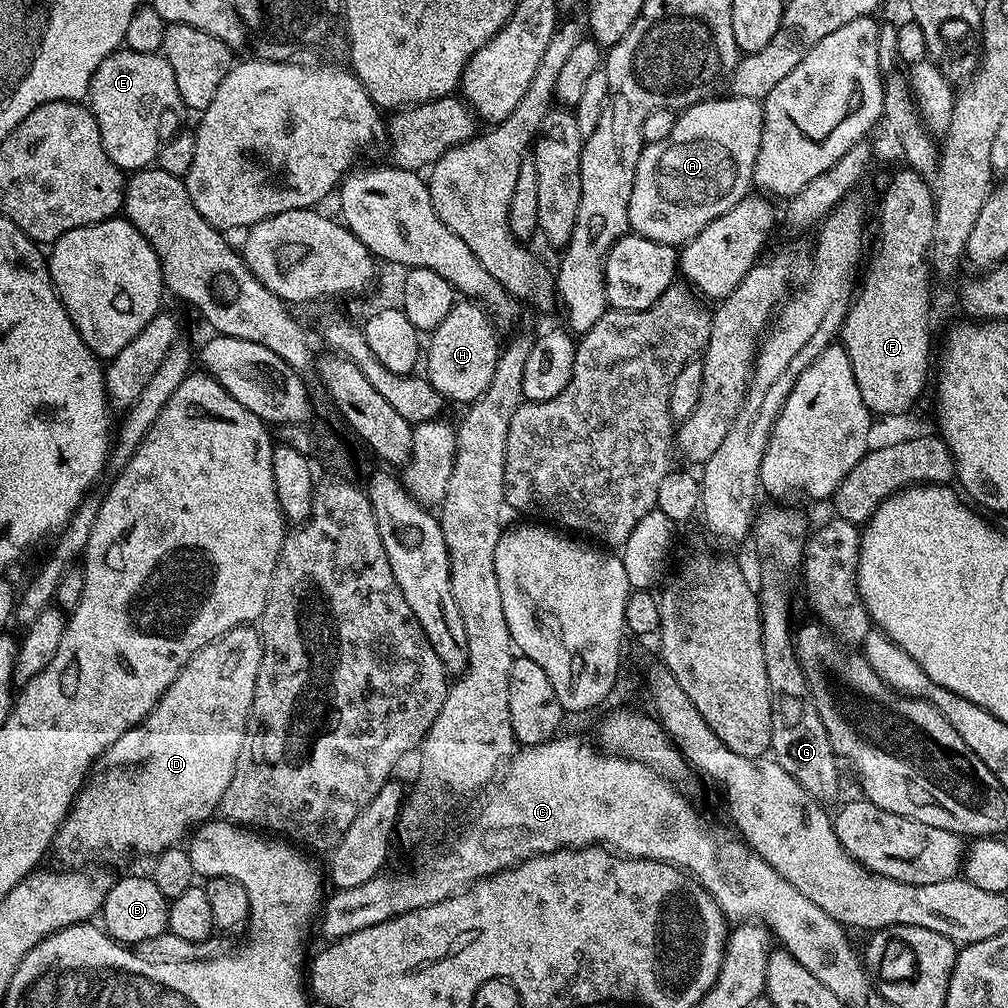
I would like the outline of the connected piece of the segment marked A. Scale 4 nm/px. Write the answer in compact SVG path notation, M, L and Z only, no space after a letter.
M731 94L725 96L725 100L709 98L707 100L699 100L697 104L691 104L690 107L683 109L683 111L677 115L671 140L663 140L662 142L644 145L638 158L638 170L634 174L634 190L630 194L630 206L628 207L628 227L635 235L645 236L654 242L683 246L687 244L689 240L694 239L710 222L714 222L719 216L726 214L726 210L730 210L736 203L749 195L750 189L753 187L752 167L754 166L756 155L760 149L760 135L764 129L764 110L761 101Z

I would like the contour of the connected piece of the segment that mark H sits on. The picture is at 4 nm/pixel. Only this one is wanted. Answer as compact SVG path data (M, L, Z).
M460 298L450 310L450 314L446 314L446 318L442 318L440 325L430 334L429 340L432 341L429 344L427 341L426 344L426 375L434 390L438 390L438 394L445 401L453 400L456 404L467 406L484 393L486 386L490 386L490 378L494 378L494 366L500 357L502 344L501 341L496 341L492 320L487 315L492 317L475 299Z

